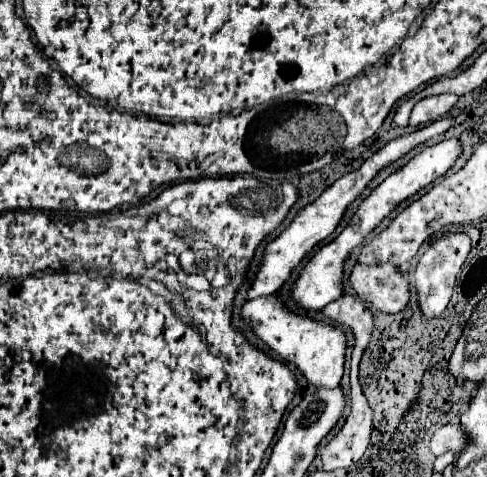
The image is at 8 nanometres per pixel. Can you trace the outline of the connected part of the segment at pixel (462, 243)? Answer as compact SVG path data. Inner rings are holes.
M457 232L457 234L447 234L445 238L437 240L419 260L417 268L415 268L415 290L419 294L419 306L423 310L425 318L439 318L443 314L443 310L449 304L453 286L455 286L455 278L467 258L471 250L471 240Z

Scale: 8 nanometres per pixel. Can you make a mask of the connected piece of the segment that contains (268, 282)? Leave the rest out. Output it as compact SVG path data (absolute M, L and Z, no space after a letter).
M441 118L441 120L435 120L435 122L431 122L429 126L425 126L425 128L421 128L421 130L415 130L415 132L411 132L411 134L407 134L407 136L401 136L401 138L397 138L397 140L391 140L387 146L383 146L379 152L375 152L369 160L365 160L359 170L353 170L353 172L341 176L341 178L339 178L333 186L329 186L313 204L309 204L307 208L303 208L303 210L295 216L295 220L291 222L291 226L289 226L281 236L277 236L271 244L267 244L267 248L265 248L265 260L263 260L263 264L261 264L261 270L257 272L257 278L255 278L253 286L251 286L249 292L247 292L249 300L277 292L277 290L289 280L289 276L293 274L293 270L297 268L297 264L301 264L301 260L303 260L319 242L323 242L329 234L335 232L335 228L339 226L339 222L341 222L347 206L361 196L361 192L369 186L369 182L375 178L375 174L377 174L381 168L393 164L395 160L399 160L401 156L405 156L407 152L411 152L415 146L427 142L429 138L447 132L451 126L453 126L453 118Z

